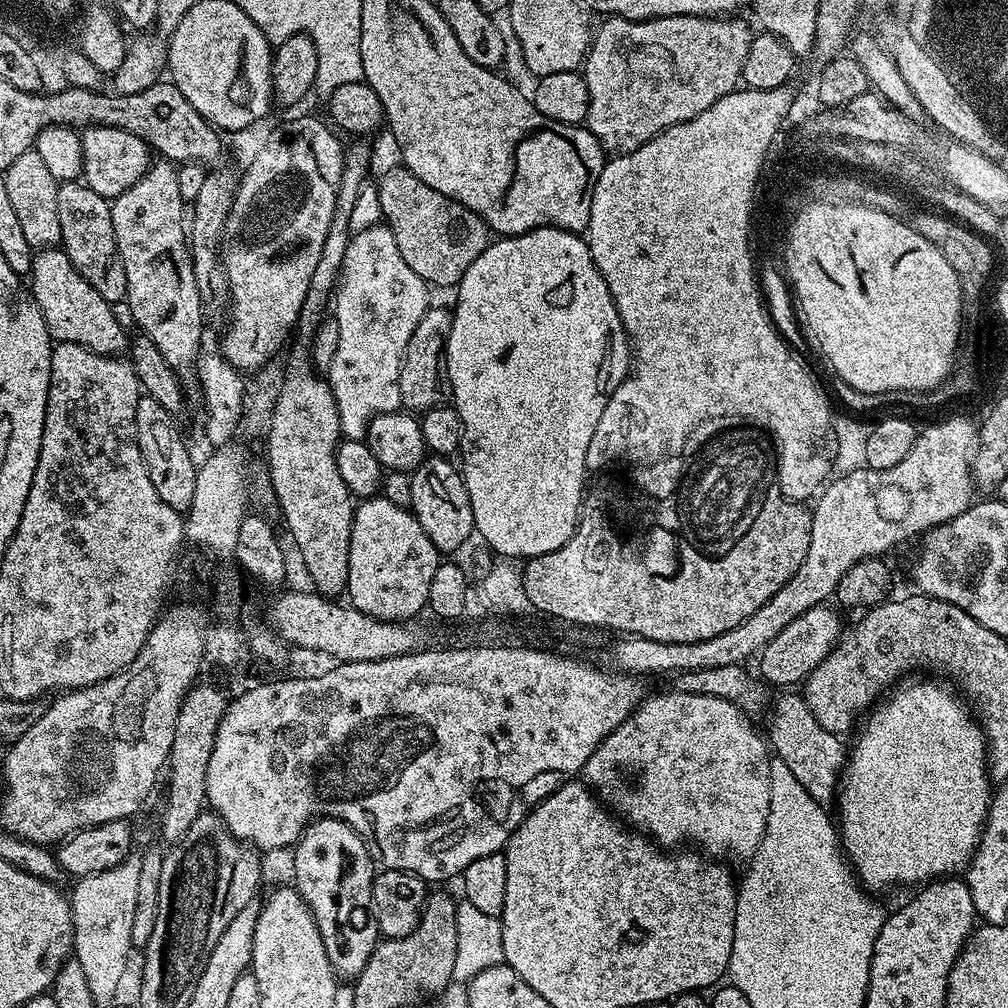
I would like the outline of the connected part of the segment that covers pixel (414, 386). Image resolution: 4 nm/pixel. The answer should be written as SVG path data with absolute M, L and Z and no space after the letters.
M429 307L428 313L414 326L414 334L410 334L410 342L406 342L406 350L400 367L400 402L409 413L423 414L432 408L447 405L450 400L452 384L448 380L448 335L452 329L452 313L446 307Z

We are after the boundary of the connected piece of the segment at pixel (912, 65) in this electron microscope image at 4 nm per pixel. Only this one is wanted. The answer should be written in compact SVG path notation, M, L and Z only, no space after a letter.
M902 35L901 41L895 43L897 47L898 73L902 74L911 92L922 106L925 117L932 120L940 129L944 130L951 139L957 143L964 144L970 149L975 147L987 147L988 134L983 131L982 125L971 106L968 106L957 92L952 88L957 83L953 77L948 77L948 68L944 66L931 65L927 61L927 55L915 40L909 40Z

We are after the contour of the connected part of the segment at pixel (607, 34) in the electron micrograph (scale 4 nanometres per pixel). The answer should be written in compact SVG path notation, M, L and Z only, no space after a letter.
M609 15L600 29L595 29L582 75L588 87L586 127L604 147L605 153L623 154L638 150L648 140L676 124L690 121L702 111L733 91L741 83L746 56L750 53L753 30L738 18L707 16L655 16L653 20L627 20Z

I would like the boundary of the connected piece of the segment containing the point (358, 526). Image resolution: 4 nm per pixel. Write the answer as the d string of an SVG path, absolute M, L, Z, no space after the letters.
M382 494L361 499L355 505L346 589L351 607L379 620L411 621L427 609L430 581L441 562L441 552L426 538L426 530L409 509L394 505Z

